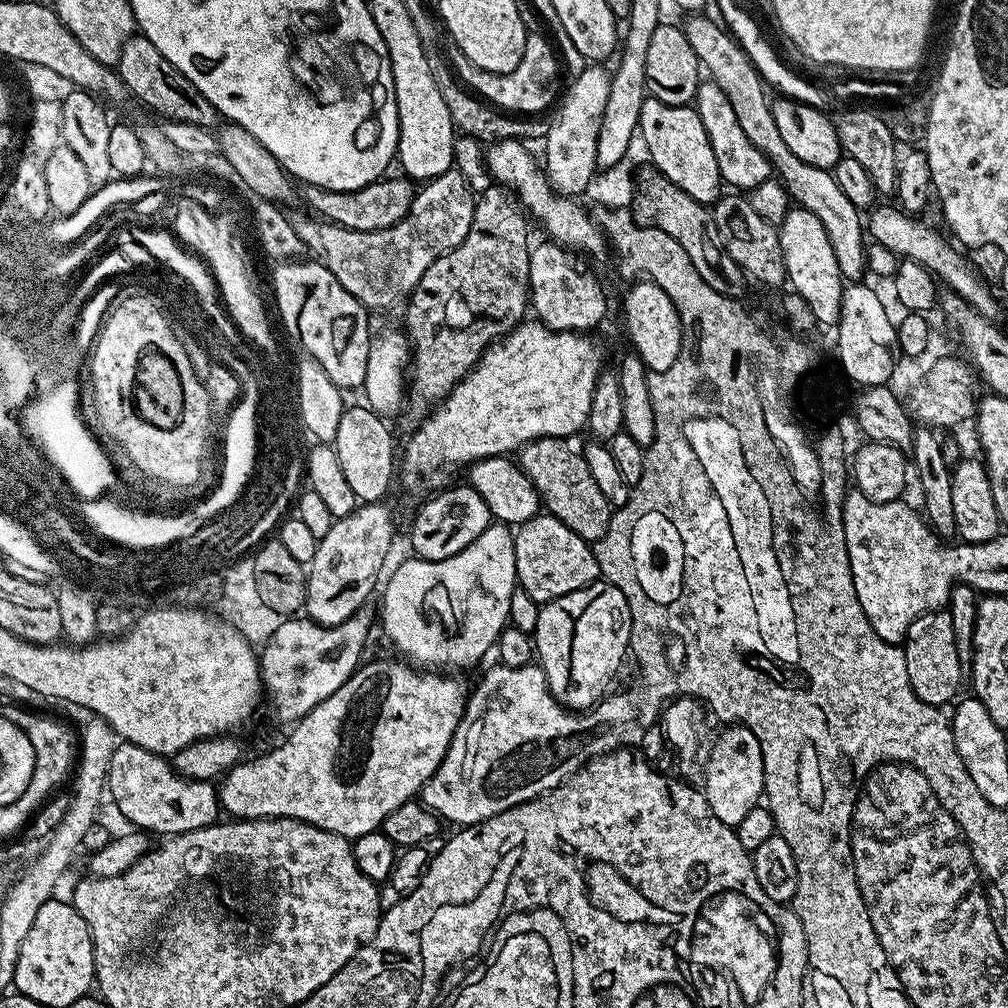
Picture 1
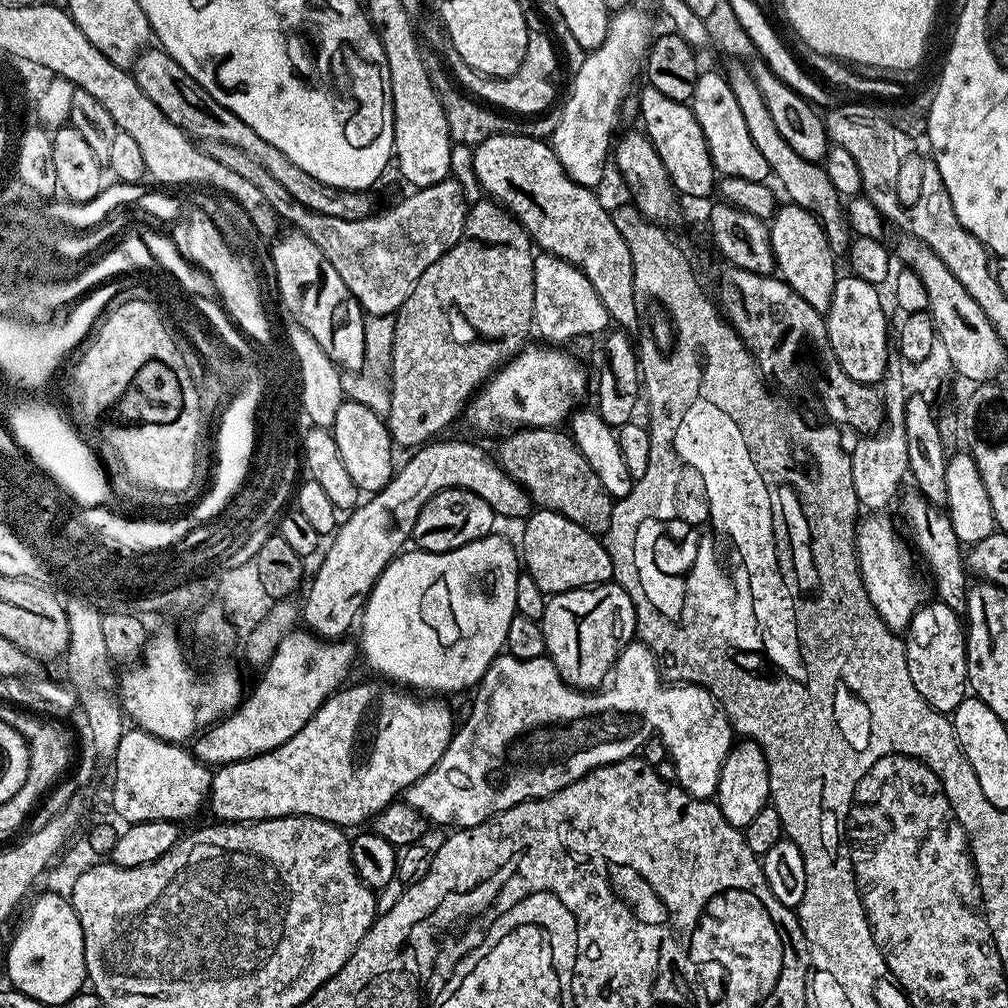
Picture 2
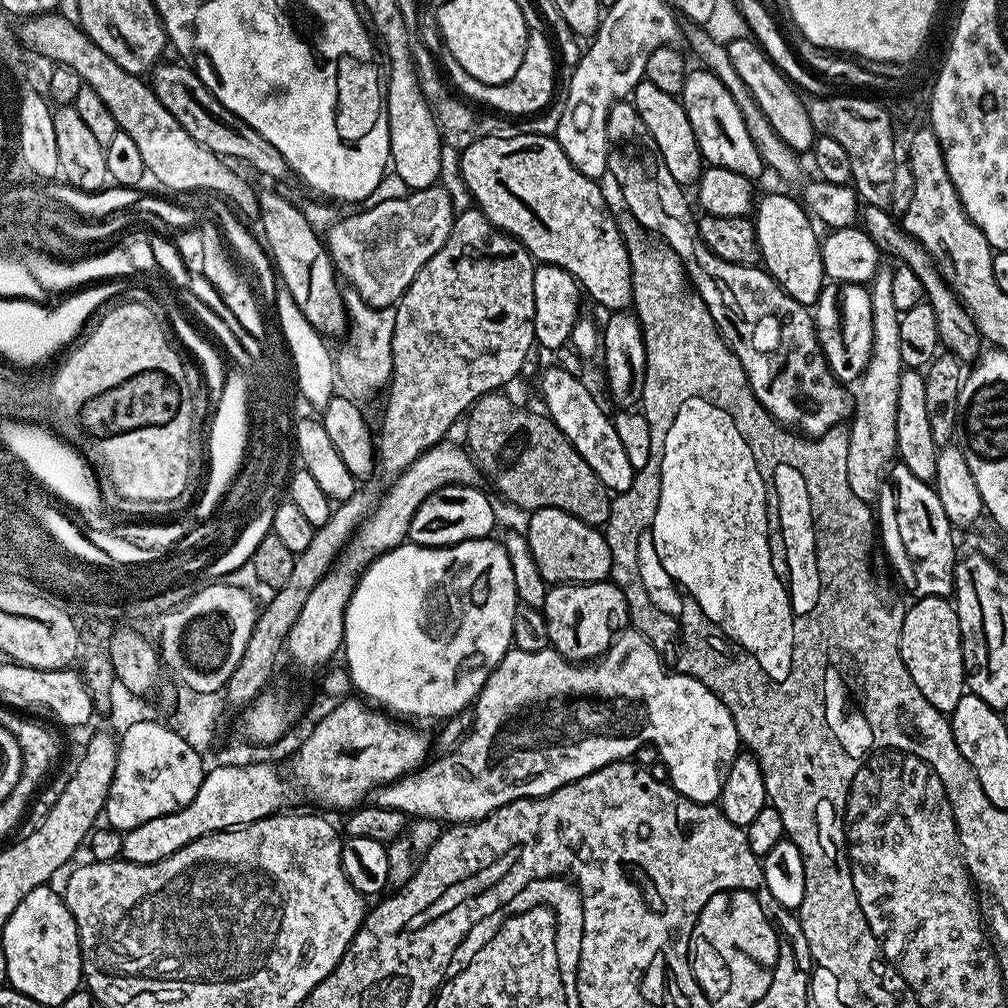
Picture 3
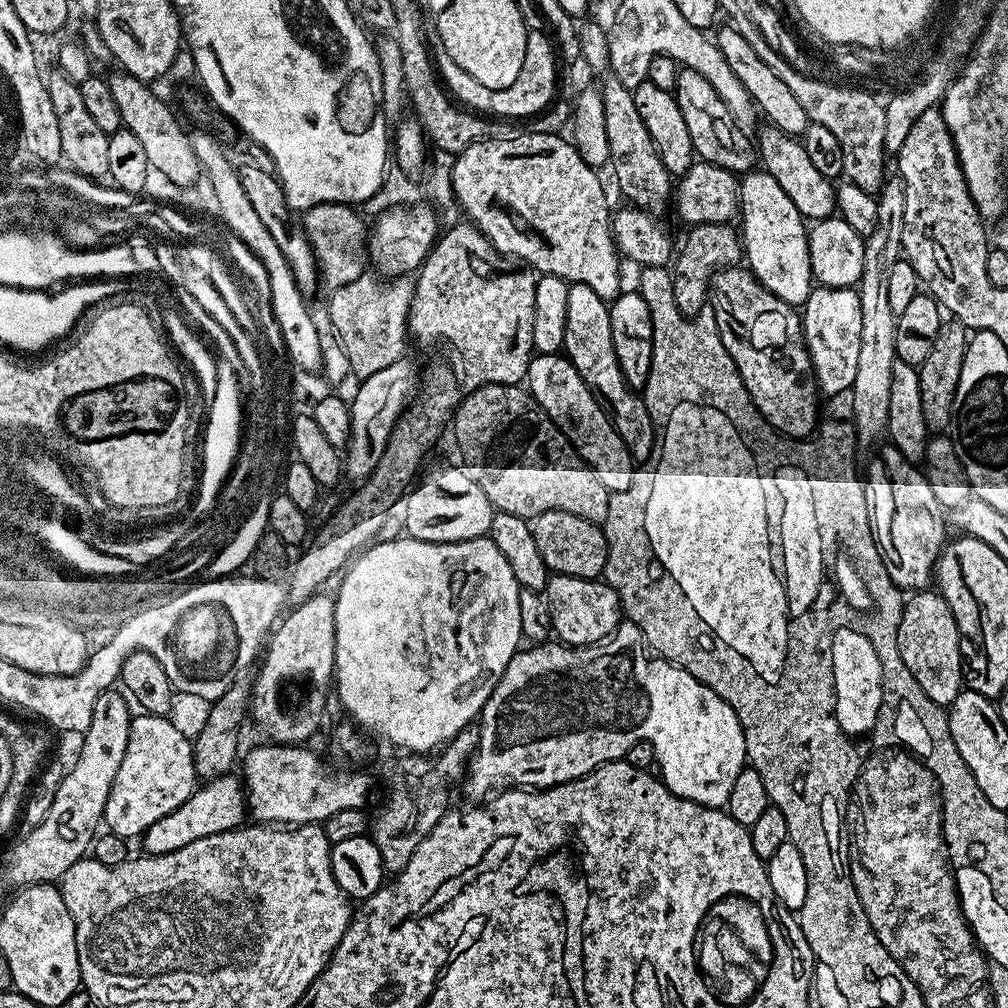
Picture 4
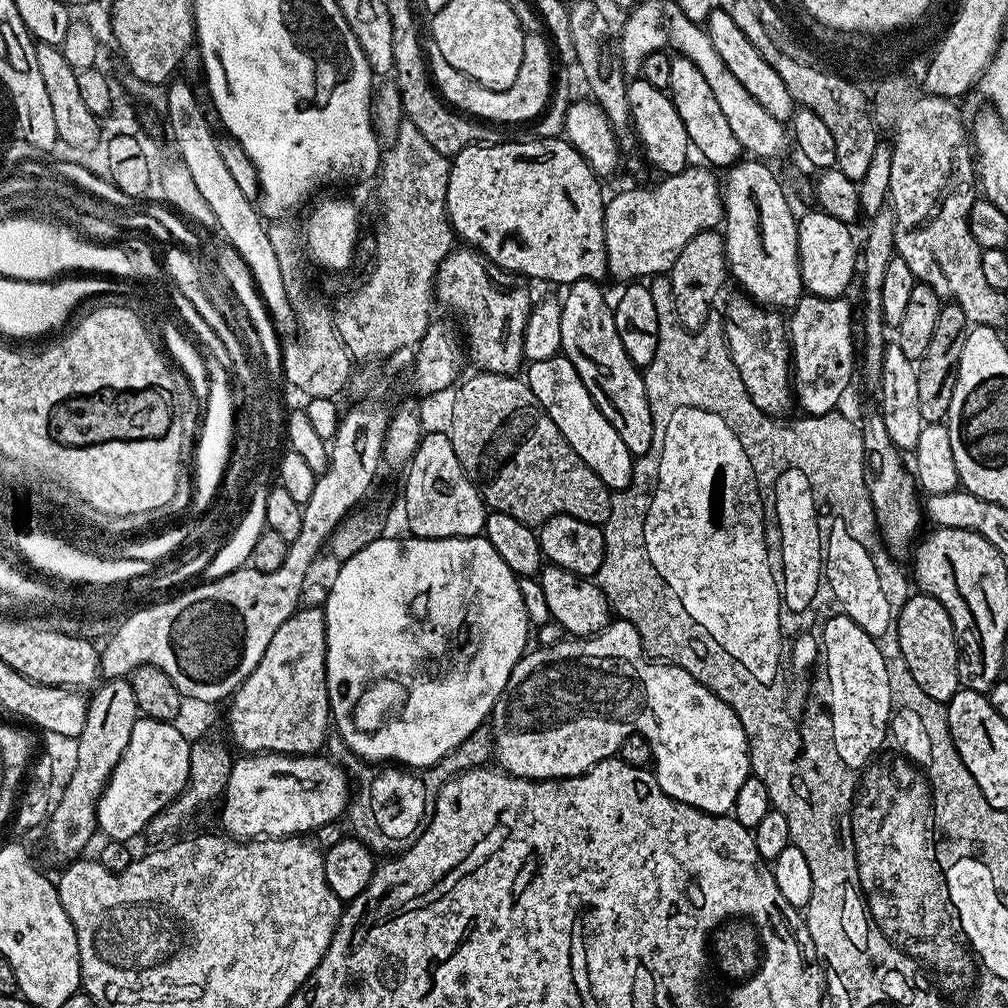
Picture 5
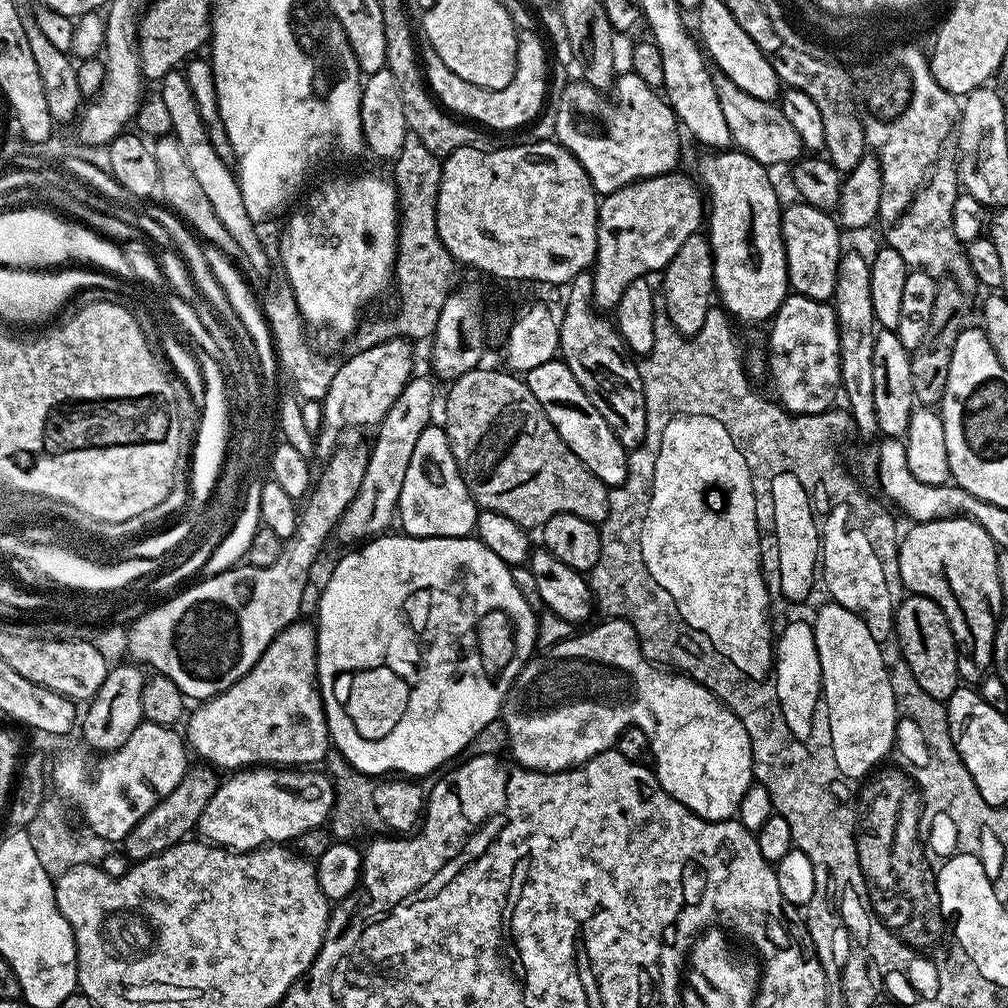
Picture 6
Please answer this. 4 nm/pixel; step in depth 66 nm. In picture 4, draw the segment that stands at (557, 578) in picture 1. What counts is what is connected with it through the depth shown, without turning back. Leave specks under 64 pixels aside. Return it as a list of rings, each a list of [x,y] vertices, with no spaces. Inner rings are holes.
[[[544,511],[533,519],[532,533],[538,552],[555,575],[576,576],[583,580],[599,579],[608,560],[608,543],[603,529],[566,511]]]

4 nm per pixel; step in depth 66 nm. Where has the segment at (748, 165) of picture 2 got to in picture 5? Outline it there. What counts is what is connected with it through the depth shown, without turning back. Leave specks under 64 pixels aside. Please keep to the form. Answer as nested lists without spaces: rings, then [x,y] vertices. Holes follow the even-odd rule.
[[[677,55],[673,59],[667,91],[678,110],[678,118],[682,118],[682,126],[686,126],[689,145],[695,151],[697,148],[713,169],[727,170],[741,159],[742,149],[738,138],[734,138],[734,130],[730,130],[730,125],[722,114],[722,106],[718,106],[714,90],[710,90],[706,78],[702,78],[702,70],[698,70],[694,62],[690,62],[682,55]]]

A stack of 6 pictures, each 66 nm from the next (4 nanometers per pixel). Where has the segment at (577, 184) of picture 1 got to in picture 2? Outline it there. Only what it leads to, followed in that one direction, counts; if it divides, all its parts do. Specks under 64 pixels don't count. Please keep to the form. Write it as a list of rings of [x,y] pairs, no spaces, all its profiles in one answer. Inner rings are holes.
[[[624,8],[609,19],[601,45],[589,51],[582,66],[571,73],[572,85],[564,104],[562,100],[558,126],[554,126],[550,143],[562,170],[584,188],[595,189],[602,178],[614,144],[612,127],[620,114],[620,102],[632,82],[632,75],[638,72],[638,65],[647,57],[653,39],[651,18],[640,8]]]

